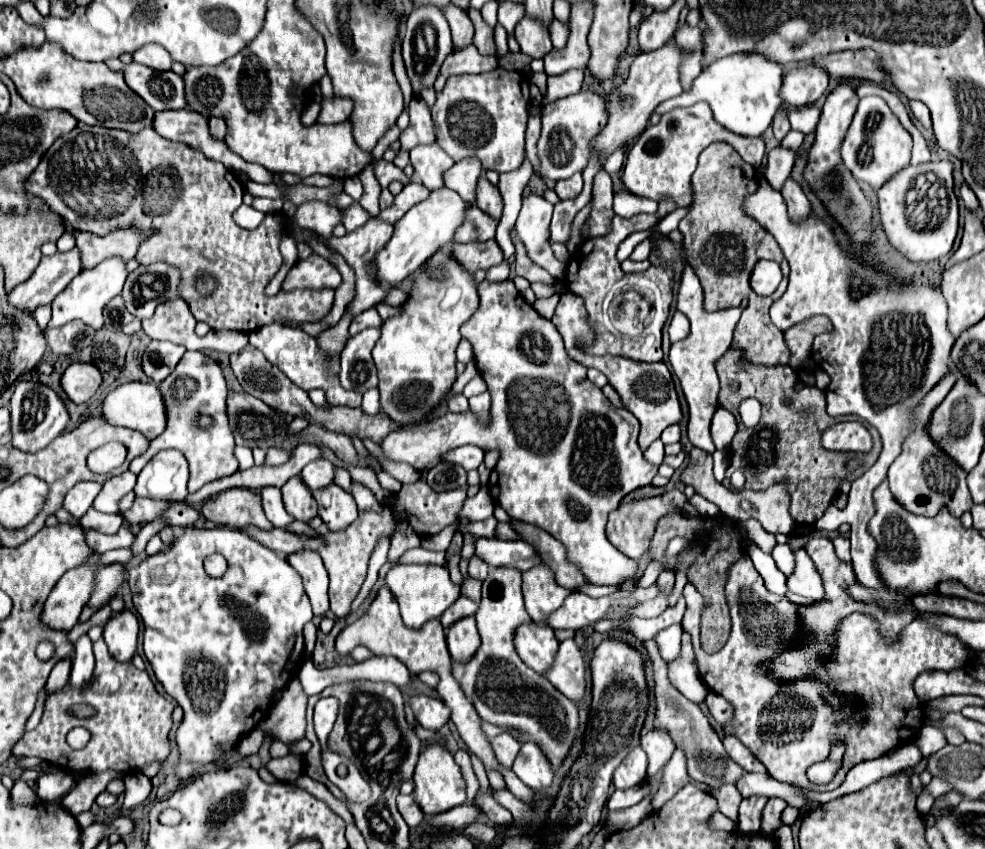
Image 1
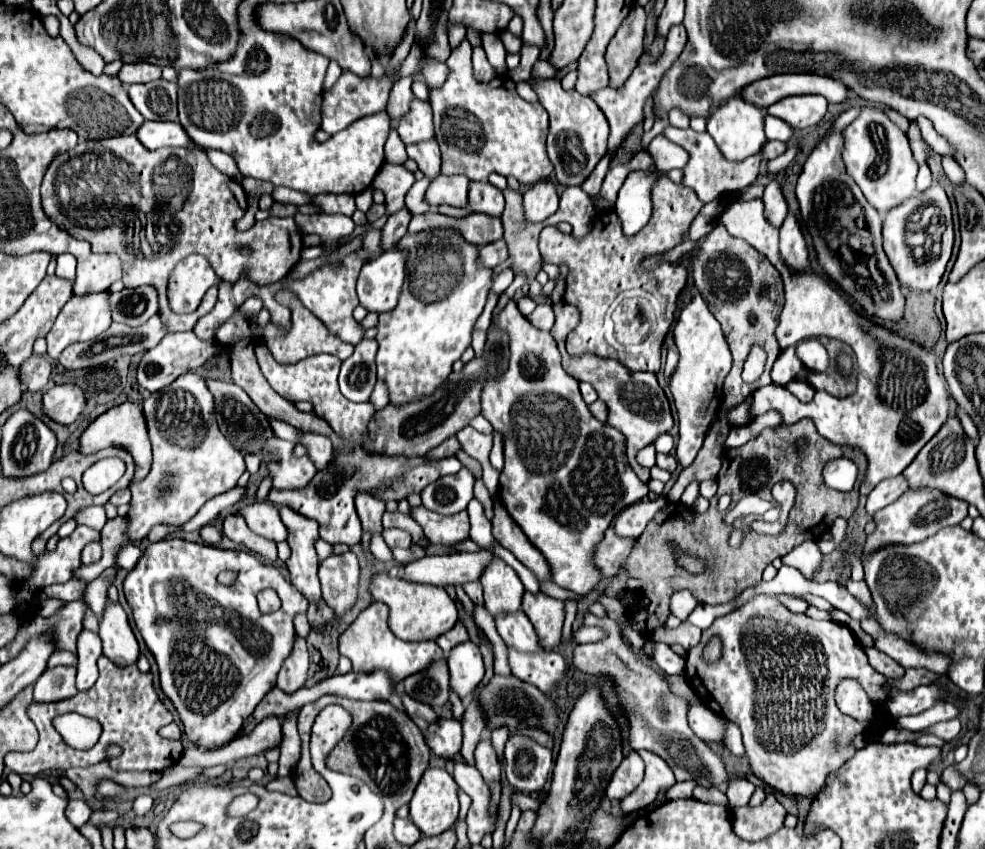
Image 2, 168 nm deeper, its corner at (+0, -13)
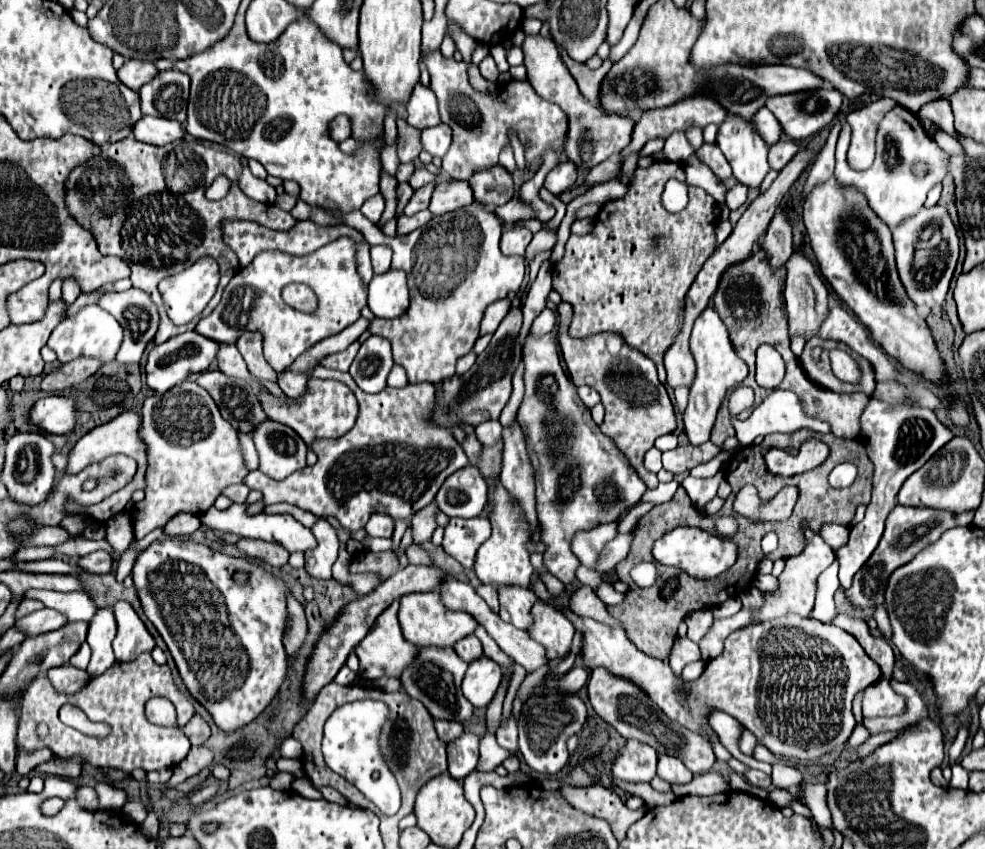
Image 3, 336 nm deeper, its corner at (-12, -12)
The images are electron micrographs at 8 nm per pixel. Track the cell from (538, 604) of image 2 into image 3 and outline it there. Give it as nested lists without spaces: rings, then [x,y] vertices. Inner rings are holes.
[[[536,600],[532,608],[534,626],[530,628],[530,636],[540,642],[546,648],[548,660],[564,658],[570,652],[574,626],[572,622],[550,604],[544,604],[542,600]]]

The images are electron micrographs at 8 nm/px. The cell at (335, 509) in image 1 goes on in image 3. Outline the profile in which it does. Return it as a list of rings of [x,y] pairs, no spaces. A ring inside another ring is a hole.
[[[314,366],[308,374],[284,370],[278,386],[290,398],[300,398],[306,392],[310,378],[334,378],[344,382],[358,398],[358,418],[352,430],[336,440],[322,440],[312,446],[318,456],[314,466],[294,472],[286,480],[272,480],[264,472],[254,470],[244,478],[250,490],[260,490],[264,504],[288,502],[318,518],[336,518],[340,522],[340,544],[350,540],[352,532],[366,526],[374,512],[390,514],[392,518],[408,518],[428,506],[442,482],[456,470],[468,466],[462,446],[448,430],[428,422],[434,402],[434,384],[408,384],[404,388],[384,388],[378,394],[362,392],[348,372]]]

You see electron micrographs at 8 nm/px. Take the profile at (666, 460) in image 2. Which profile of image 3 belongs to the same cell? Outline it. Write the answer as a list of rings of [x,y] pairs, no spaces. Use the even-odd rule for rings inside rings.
[[[728,437],[723,447],[714,446],[712,442],[706,442],[702,446],[678,446],[674,450],[666,451],[662,454],[662,464],[666,470],[672,474],[680,474],[686,470],[692,470],[696,464],[704,464],[718,456],[721,451],[733,449],[738,444],[736,437]]]

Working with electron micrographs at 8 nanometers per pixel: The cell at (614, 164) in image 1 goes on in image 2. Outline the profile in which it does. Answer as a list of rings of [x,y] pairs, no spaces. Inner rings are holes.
[[[732,97],[728,99],[724,105],[720,105],[708,119],[708,133],[712,135],[712,139],[716,141],[720,153],[734,163],[744,161],[750,155],[756,155],[762,145],[766,143],[766,135],[764,135],[764,115],[766,111],[750,105],[746,101],[742,101],[740,97]]]

